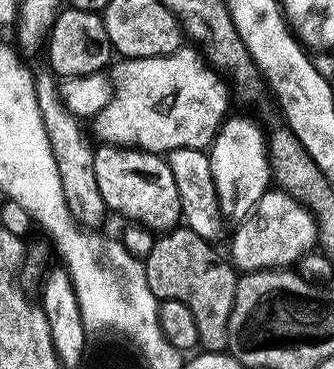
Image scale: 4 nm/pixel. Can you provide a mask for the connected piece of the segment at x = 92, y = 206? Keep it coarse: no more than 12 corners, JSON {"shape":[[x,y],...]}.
{"shape":[[51,70],[35,72],[38,110],[74,219],[106,216],[93,144]]}

